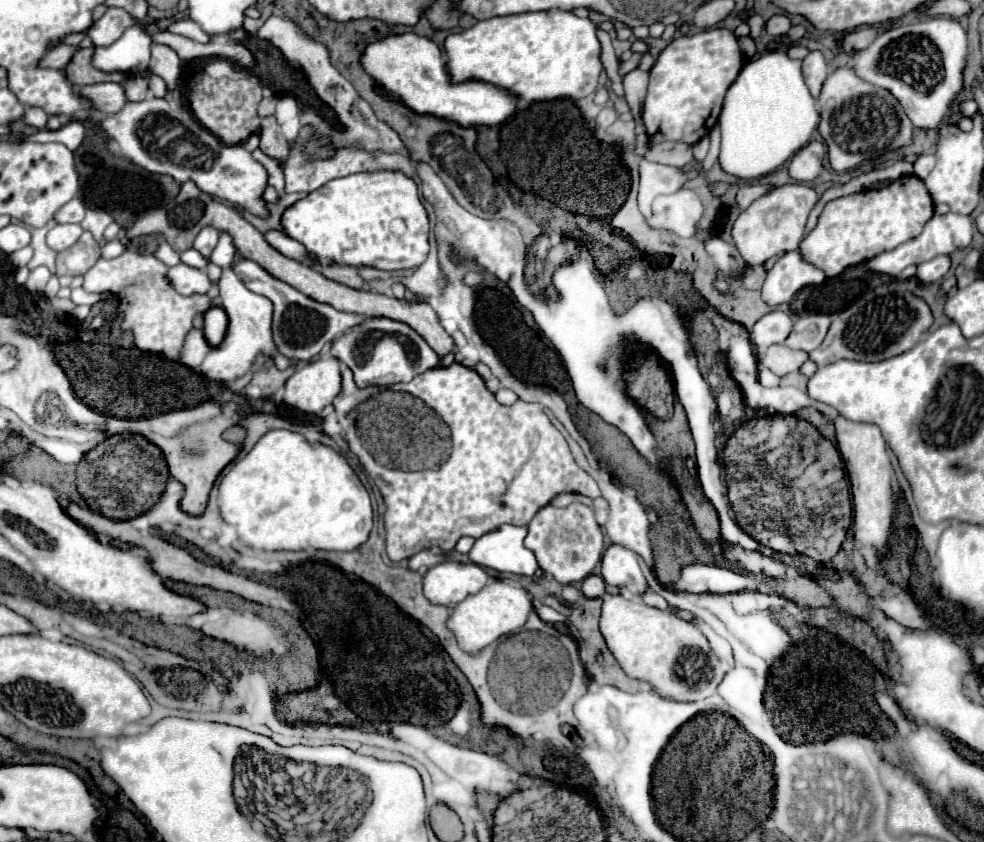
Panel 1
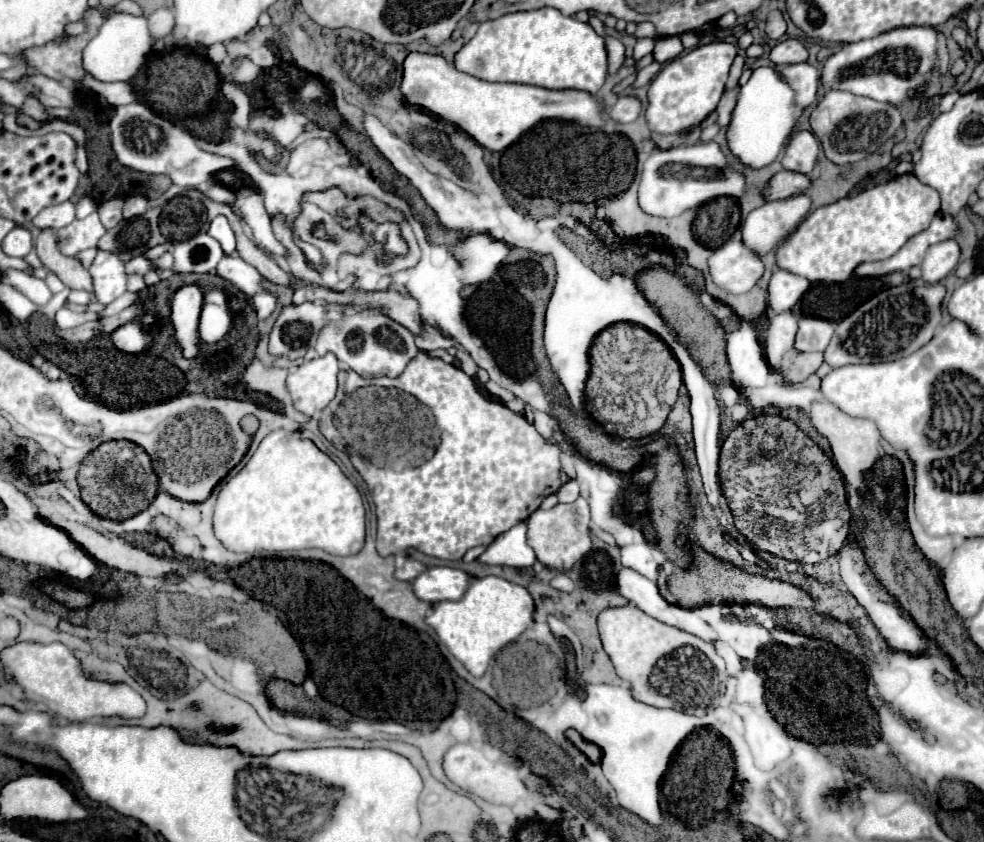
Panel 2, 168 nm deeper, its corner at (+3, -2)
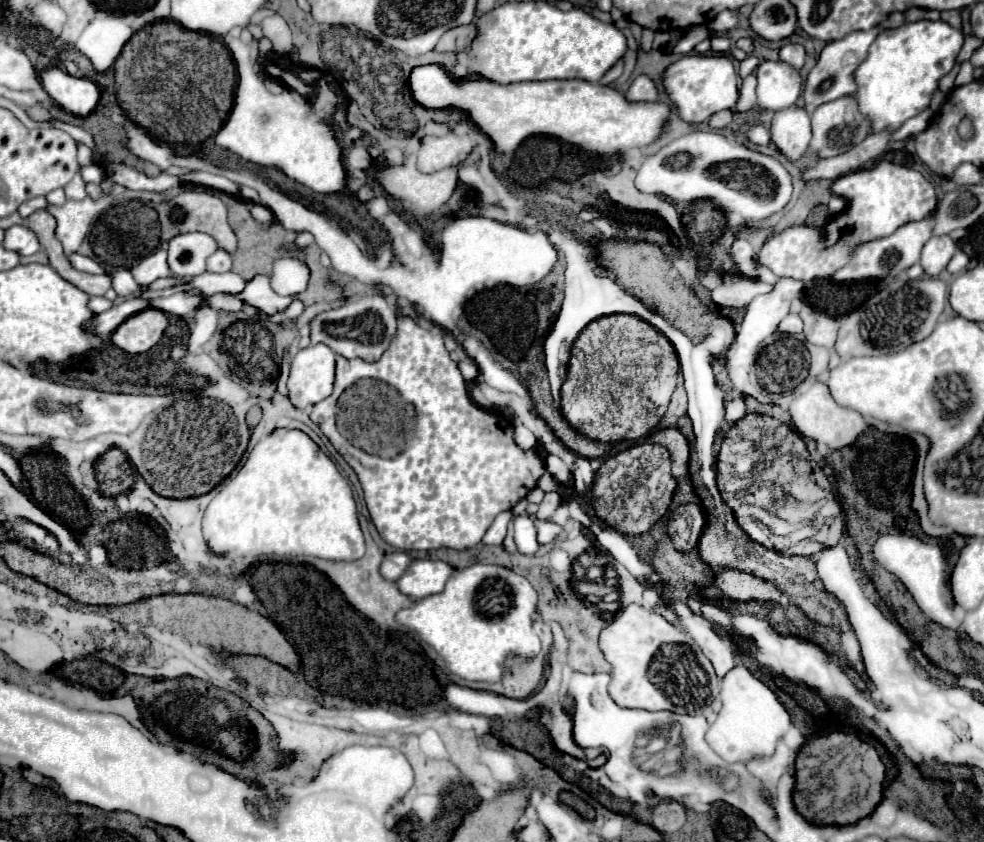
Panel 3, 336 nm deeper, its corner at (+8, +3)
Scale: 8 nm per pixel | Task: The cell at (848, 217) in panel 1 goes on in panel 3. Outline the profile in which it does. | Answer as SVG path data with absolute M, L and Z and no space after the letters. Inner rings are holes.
M879 162L873 170L861 170L841 176L833 182L833 194L847 200L847 208L827 220L823 228L817 226L789 226L773 234L759 250L759 262L777 276L795 280L813 280L833 276L843 268L855 250L871 240L891 236L903 224L921 220L937 208L935 188L929 180L908 166Z

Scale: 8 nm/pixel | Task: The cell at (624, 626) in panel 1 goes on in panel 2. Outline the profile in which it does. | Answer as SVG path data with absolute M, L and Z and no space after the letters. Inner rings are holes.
M636 605L604 609L598 617L598 629L600 629L604 651L608 653L610 661L614 663L618 677L630 681L632 697L636 701L648 703L652 707L670 707L670 709L678 709L678 711L686 711L686 713L690 711L692 715L704 715L708 703L714 701L720 695L720 691L726 687L724 661L708 643L704 643L702 639L698 639L686 631L680 631L672 625L666 625L666 623L646 615Z

